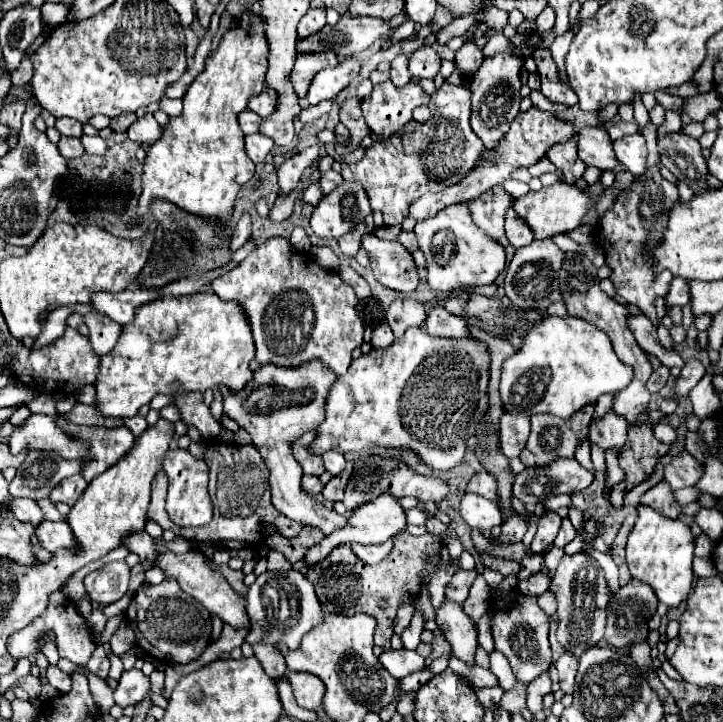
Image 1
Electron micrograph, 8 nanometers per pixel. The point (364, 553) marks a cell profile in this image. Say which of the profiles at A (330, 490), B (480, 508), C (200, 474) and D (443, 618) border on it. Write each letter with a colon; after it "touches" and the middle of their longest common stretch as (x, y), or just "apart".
A: apart
B: apart
C: apart
D: apart

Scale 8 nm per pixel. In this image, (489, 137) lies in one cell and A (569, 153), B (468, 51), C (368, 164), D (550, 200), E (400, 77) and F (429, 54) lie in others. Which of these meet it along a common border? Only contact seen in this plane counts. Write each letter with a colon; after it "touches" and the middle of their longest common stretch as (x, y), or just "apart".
A: apart
B: touches (476, 72)
C: touches (469, 119)
D: apart
E: apart
F: apart

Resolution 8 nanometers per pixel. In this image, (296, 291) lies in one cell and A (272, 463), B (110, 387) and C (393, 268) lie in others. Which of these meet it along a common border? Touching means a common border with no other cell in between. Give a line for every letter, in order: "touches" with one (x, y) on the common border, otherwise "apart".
A: touches (303, 365)
B: touches (246, 315)
C: apart

